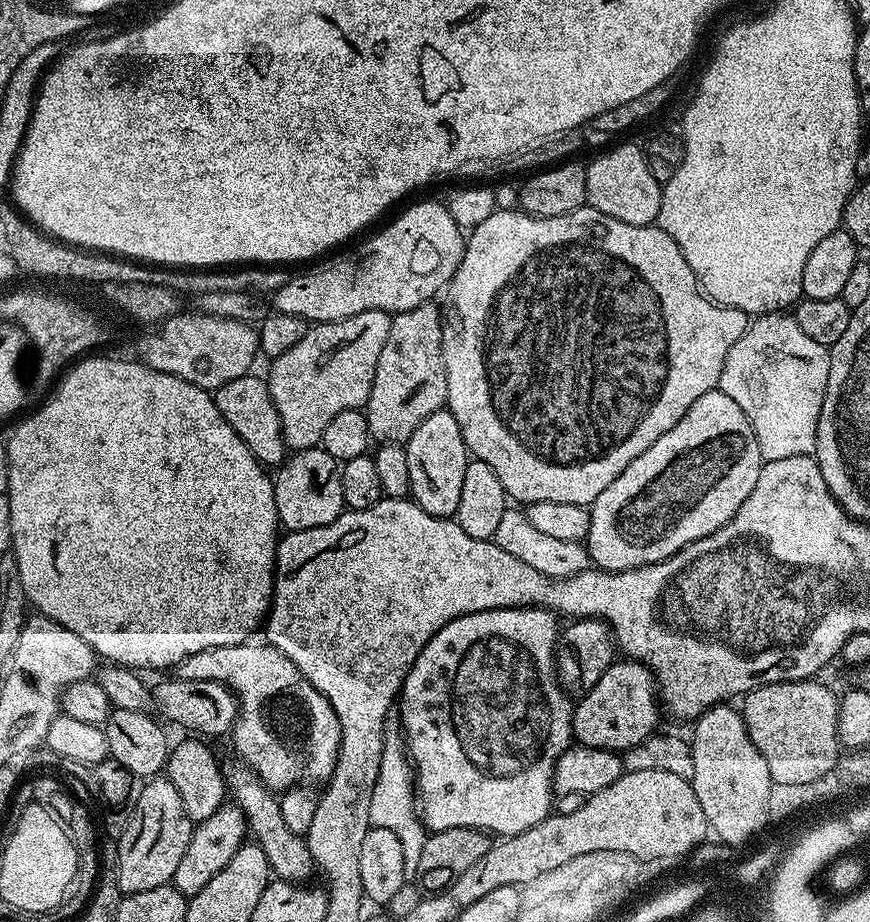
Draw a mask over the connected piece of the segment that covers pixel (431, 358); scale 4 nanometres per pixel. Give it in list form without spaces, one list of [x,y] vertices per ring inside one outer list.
[[[429,302],[414,306],[414,310],[398,312],[392,316],[390,334],[386,334],[386,346],[382,346],[382,355],[378,358],[378,370],[374,370],[374,386],[366,405],[368,434],[373,441],[399,444],[406,442],[418,426],[430,414],[441,411],[448,403],[446,390],[446,366],[442,358],[442,326],[444,317],[441,305]]]

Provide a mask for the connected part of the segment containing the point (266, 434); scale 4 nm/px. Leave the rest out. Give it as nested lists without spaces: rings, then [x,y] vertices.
[[[249,374],[242,378],[234,378],[234,382],[226,382],[226,386],[215,389],[214,399],[222,418],[234,426],[234,434],[250,446],[250,454],[258,458],[265,466],[279,466],[286,459],[282,422],[278,418],[278,410],[274,410],[274,398],[270,398],[267,379]]]

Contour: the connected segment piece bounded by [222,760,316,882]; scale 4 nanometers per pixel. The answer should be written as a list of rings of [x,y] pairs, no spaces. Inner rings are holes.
[[[240,760],[223,763],[225,787],[238,808],[243,811],[247,829],[266,855],[269,871],[275,879],[306,882],[316,867],[304,836],[294,834],[283,821],[277,795],[262,783],[251,767]]]

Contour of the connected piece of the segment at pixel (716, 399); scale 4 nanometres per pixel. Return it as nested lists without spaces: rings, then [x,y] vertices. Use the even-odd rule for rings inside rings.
[[[719,390],[702,394],[702,398],[682,414],[680,421],[670,426],[654,446],[638,454],[590,506],[586,547],[591,563],[602,572],[629,572],[662,562],[687,544],[714,534],[714,530],[730,522],[742,502],[750,498],[761,467],[758,438],[754,438],[754,430],[746,414],[742,414],[742,406]]]

